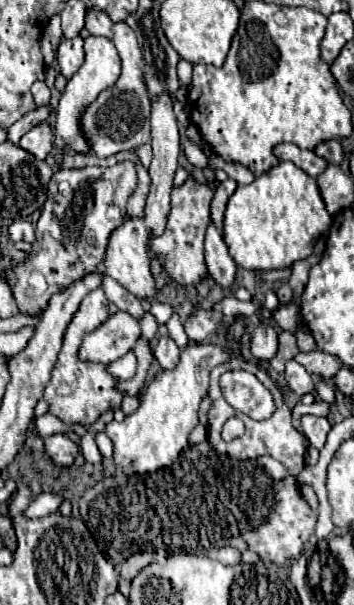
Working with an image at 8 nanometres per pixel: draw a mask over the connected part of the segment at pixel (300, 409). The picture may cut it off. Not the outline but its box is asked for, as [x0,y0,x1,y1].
[293,401,327,417]

